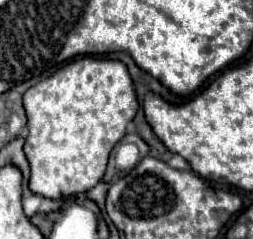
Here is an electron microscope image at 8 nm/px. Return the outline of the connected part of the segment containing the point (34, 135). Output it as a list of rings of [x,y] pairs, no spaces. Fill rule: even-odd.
[[[81,57],[61,67],[55,75],[33,85],[23,95],[23,107],[27,111],[27,139],[25,139],[25,157],[31,167],[29,189],[35,195],[47,199],[61,199],[93,189],[105,169],[111,149],[125,137],[127,123],[137,113],[137,97],[127,67],[121,61]]]

